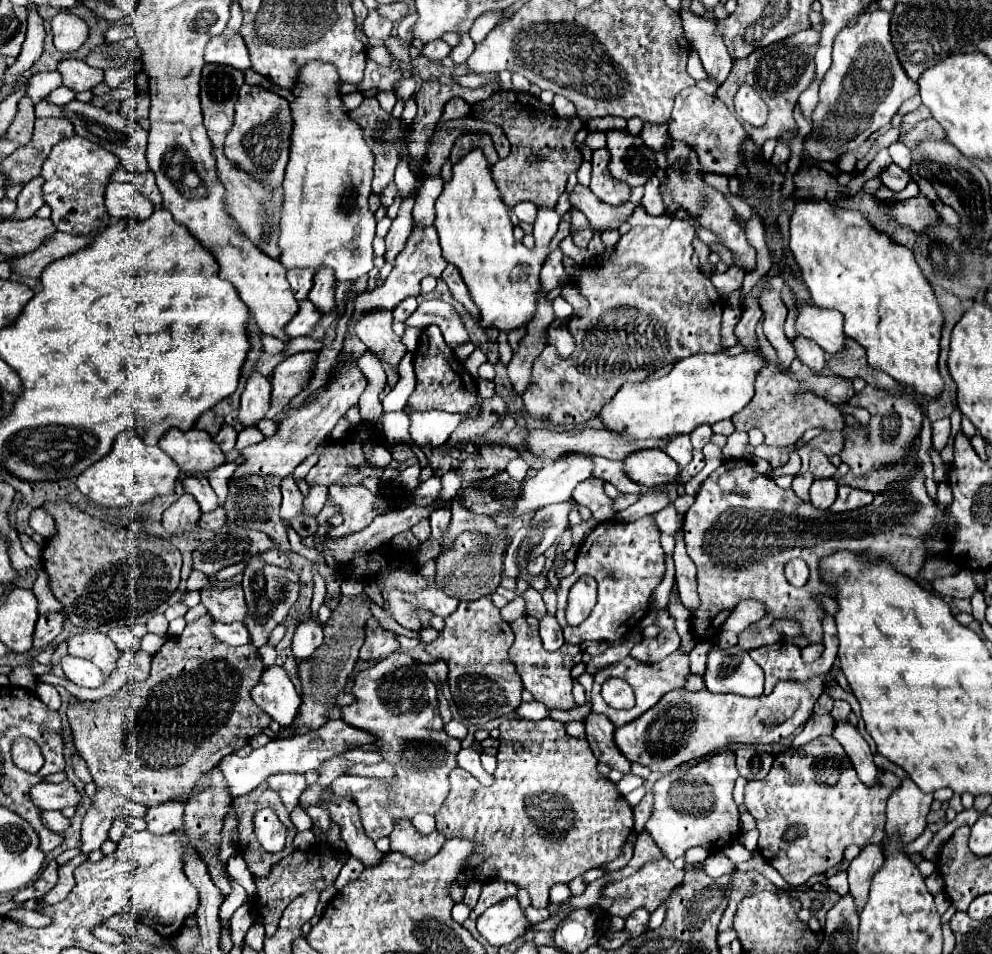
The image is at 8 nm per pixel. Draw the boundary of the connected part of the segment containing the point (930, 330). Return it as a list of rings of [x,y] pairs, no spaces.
[[[800,198],[796,200],[790,218],[790,250],[816,306],[832,308],[844,314],[844,332],[848,338],[866,348],[868,364],[872,368],[912,386],[920,396],[940,394],[942,378],[938,374],[938,344],[944,318],[936,304],[934,290],[906,246],[894,242],[886,232],[876,230],[858,210],[844,210],[820,198]]]

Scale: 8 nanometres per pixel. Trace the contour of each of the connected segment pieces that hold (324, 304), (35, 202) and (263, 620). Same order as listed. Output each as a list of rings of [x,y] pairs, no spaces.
[[[320,268],[314,276],[314,288],[310,290],[308,300],[316,306],[316,310],[322,312],[322,316],[334,314],[334,310],[336,310],[334,288],[336,288],[336,278],[334,278],[332,270]]]
[[[34,178],[30,180],[28,184],[24,184],[22,192],[18,194],[18,212],[14,214],[14,218],[18,220],[24,220],[24,218],[30,218],[36,214],[38,208],[42,208],[44,204],[44,194],[42,194],[42,184],[44,184],[44,178]]]
[[[252,558],[246,564],[242,588],[246,594],[246,606],[248,606],[248,616],[246,616],[244,624],[252,636],[252,644],[256,648],[260,648],[268,642],[274,626],[280,624],[288,616],[288,610],[298,600],[300,580],[290,568],[278,568],[278,566],[266,564],[262,558]]]

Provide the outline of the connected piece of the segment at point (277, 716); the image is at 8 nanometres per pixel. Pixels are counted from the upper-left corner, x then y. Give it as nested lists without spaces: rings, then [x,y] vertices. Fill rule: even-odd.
[[[278,664],[264,670],[260,682],[252,688],[252,700],[280,726],[290,726],[300,706],[300,696],[296,694],[294,684]]]

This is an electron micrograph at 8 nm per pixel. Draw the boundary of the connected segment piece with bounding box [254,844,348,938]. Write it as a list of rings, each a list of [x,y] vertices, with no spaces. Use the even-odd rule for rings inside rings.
[[[316,844],[314,846],[314,858],[312,858],[312,850],[294,850],[290,856],[282,858],[276,866],[272,866],[268,878],[254,878],[256,884],[256,910],[260,912],[262,920],[264,920],[264,928],[266,928],[266,938],[270,938],[276,930],[278,930],[278,920],[284,912],[284,908],[300,894],[308,892],[308,890],[324,890],[328,884],[332,884],[340,872],[340,868],[344,866],[348,856],[334,856],[334,850],[330,848],[330,844]]]

